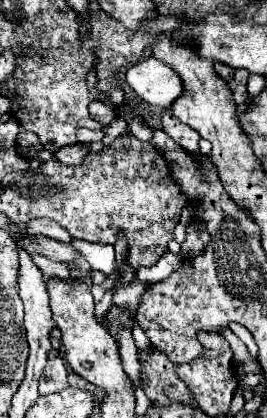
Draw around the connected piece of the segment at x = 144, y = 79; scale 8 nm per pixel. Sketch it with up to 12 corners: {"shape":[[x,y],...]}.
{"shape":[[149,57],[127,71],[129,87],[149,105],[171,107],[181,77]]}

